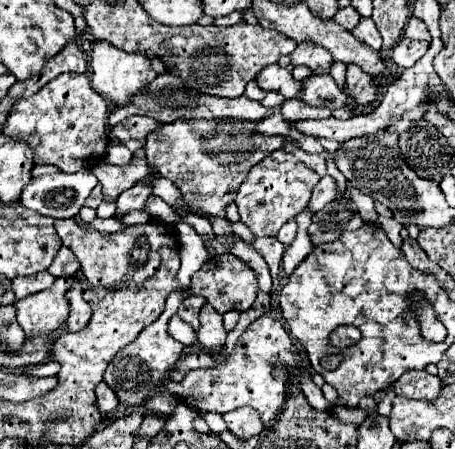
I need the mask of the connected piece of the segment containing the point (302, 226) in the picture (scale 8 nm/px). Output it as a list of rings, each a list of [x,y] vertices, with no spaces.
[[[304,208],[298,216],[296,216],[296,222],[298,222],[298,234],[294,238],[294,242],[284,250],[284,256],[282,256],[282,270],[286,272],[286,276],[290,276],[294,272],[294,268],[312,252],[312,242],[310,242],[310,236],[308,236],[308,226],[310,226],[310,218],[312,218],[312,212],[310,208]]]

